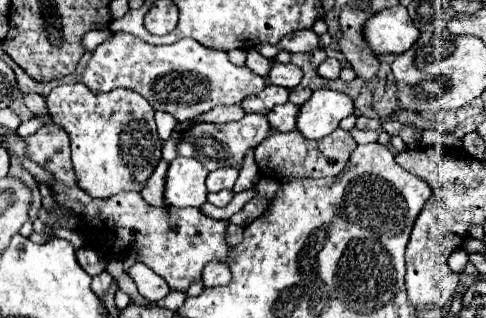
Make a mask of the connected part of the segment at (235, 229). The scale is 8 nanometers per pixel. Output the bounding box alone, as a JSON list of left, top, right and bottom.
[226,224,244,246]

